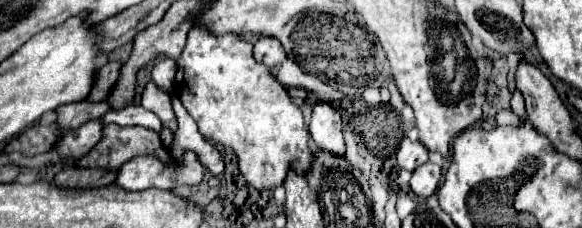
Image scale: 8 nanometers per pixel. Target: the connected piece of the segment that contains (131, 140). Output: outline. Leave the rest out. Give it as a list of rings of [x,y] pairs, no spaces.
[[[107,124],[103,130],[105,132],[101,142],[77,162],[79,166],[117,170],[121,168],[121,164],[141,154],[157,154],[161,160],[169,160],[169,154],[161,144],[159,134],[153,130],[141,126],[123,128],[117,124]]]

